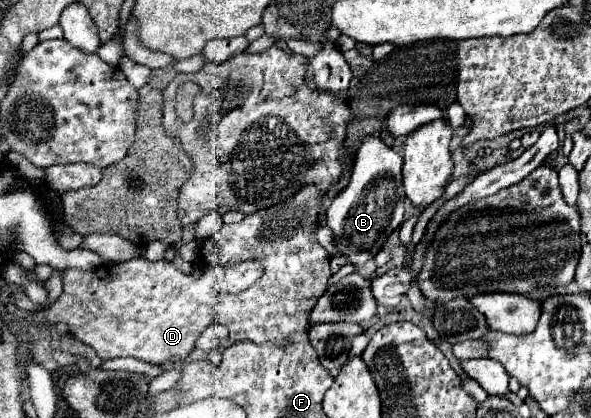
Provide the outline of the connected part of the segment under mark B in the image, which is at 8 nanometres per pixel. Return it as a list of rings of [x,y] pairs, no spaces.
[[[368,136],[352,168],[350,184],[334,198],[326,212],[326,226],[334,232],[336,244],[342,256],[330,258],[332,272],[336,274],[344,264],[362,266],[376,256],[388,236],[404,222],[404,186],[402,186],[402,162],[404,158],[386,146],[380,138]]]

